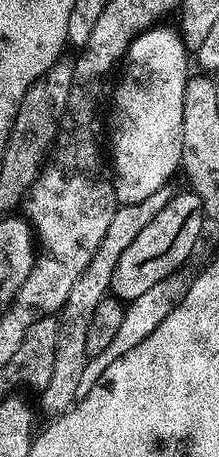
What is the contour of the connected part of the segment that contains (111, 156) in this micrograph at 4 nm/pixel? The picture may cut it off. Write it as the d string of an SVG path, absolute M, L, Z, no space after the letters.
M163 23L155 24L149 29L143 30L137 34L126 49L124 56L124 64L122 69L122 78L118 81L118 86L114 89L114 106L110 109L110 125L108 121L108 161L114 164L114 177L112 173L112 184L114 187L114 200L118 205L127 205L128 203L140 203L140 199L144 199L147 195L152 195L152 191L158 191L160 187L170 185L172 179L170 176L174 172L178 173L182 164L182 129L181 123L184 119L184 91L188 80L188 72L186 73L186 57L188 50L182 34L177 28L169 29Z

